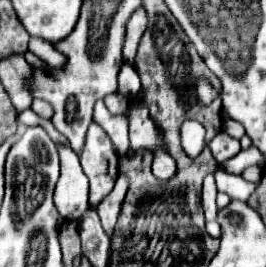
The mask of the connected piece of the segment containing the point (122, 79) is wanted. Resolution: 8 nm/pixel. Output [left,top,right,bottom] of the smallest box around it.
[118,62,141,96]

